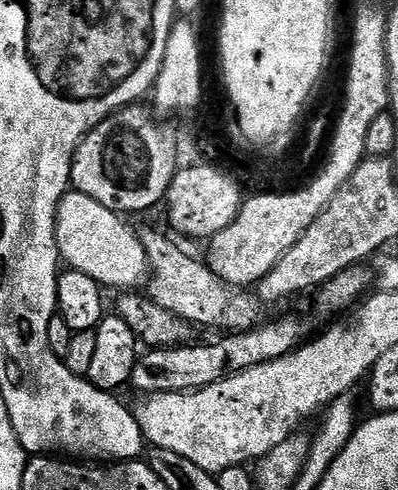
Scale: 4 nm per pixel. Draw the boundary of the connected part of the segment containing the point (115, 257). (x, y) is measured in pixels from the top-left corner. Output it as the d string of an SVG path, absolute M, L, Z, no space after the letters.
M67 191L56 218L56 242L61 263L67 269L88 274L88 278L97 280L103 289L137 289L138 283L141 280L143 283L148 276L146 251L141 235L122 220L125 219L119 213L108 210L108 206L100 206L96 198L88 198L83 192Z

